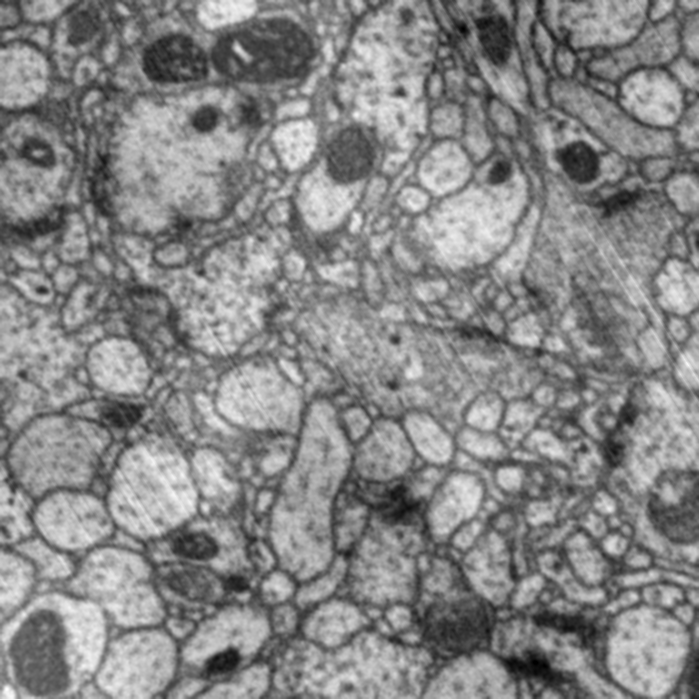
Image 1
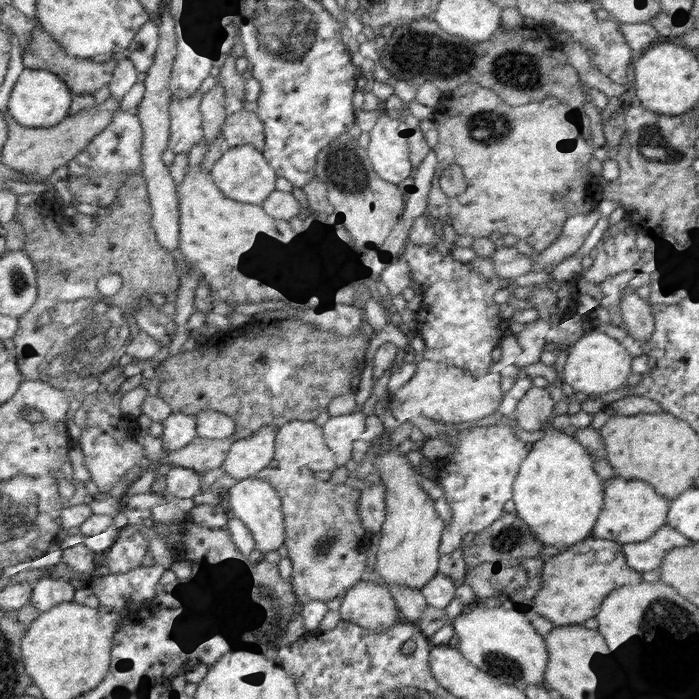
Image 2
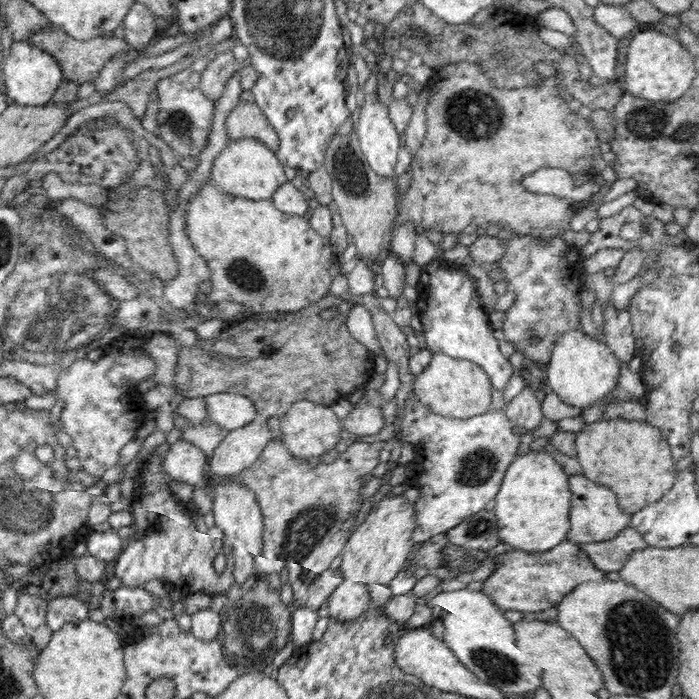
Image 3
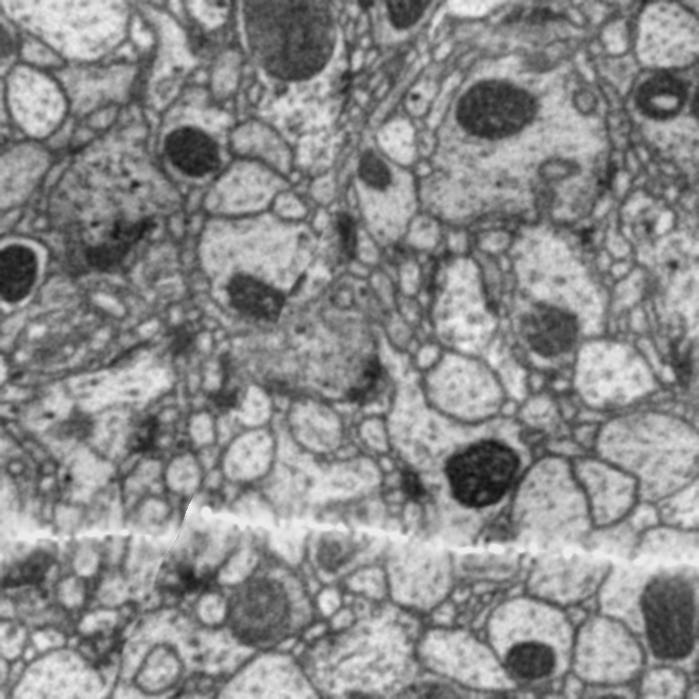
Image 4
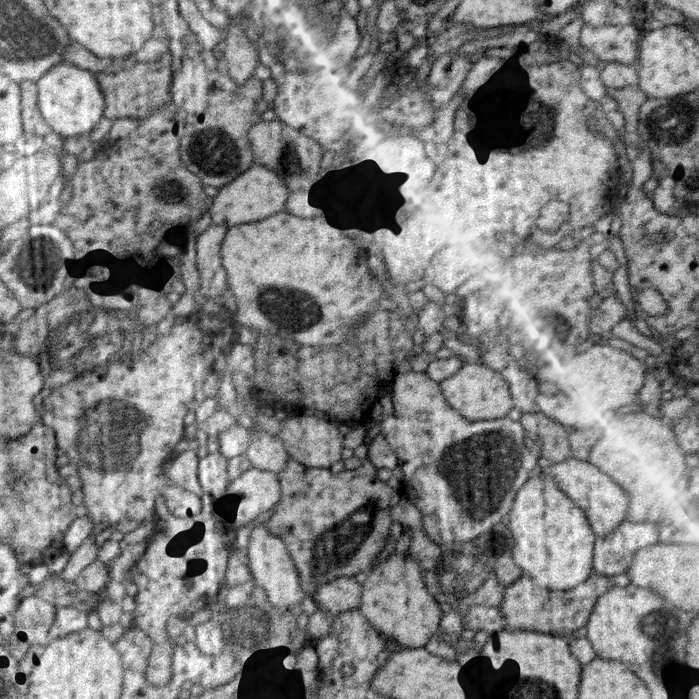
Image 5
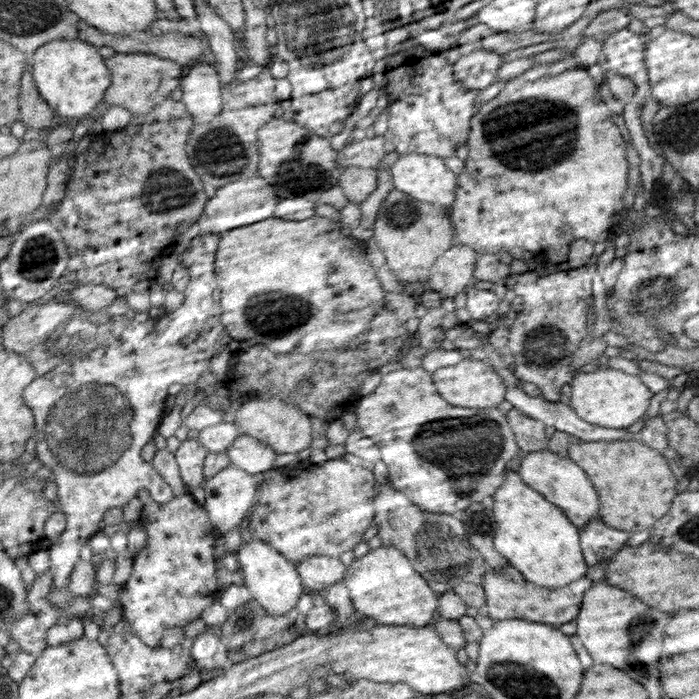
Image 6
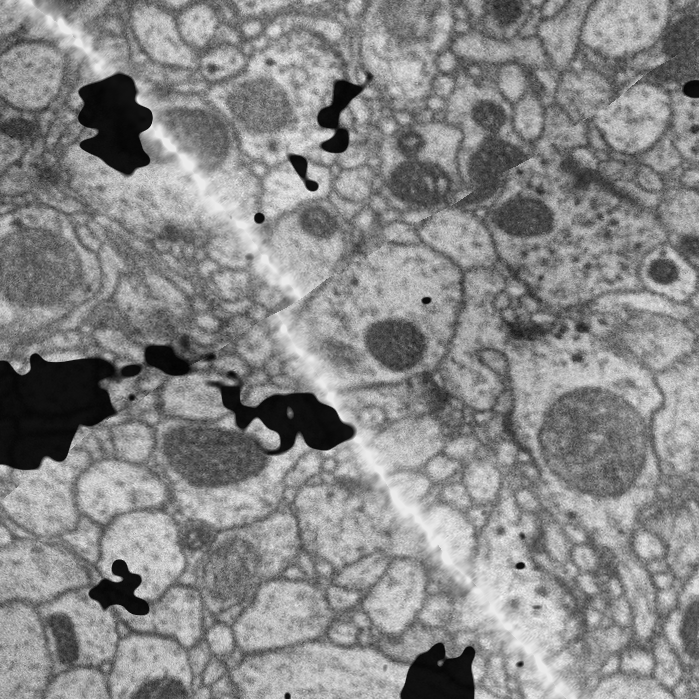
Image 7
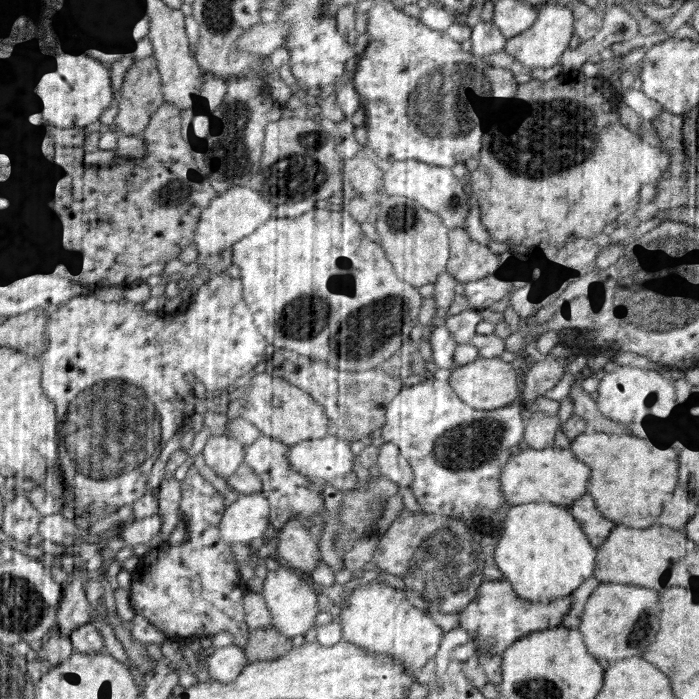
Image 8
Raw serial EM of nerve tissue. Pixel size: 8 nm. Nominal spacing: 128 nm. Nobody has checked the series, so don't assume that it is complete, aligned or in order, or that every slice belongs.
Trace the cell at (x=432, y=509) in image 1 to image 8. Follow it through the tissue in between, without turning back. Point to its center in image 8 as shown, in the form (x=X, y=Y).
(x=294, y=608)

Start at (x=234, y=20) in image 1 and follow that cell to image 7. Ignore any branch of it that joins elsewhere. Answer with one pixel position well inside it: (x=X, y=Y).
(x=197, y=24)

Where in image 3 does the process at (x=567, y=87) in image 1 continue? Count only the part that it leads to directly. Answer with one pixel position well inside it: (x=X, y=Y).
(x=15, y=135)

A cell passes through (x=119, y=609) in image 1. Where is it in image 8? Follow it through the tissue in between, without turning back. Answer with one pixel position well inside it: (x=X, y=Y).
(x=496, y=618)

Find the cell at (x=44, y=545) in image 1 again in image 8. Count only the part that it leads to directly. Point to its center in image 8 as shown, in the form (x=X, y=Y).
(x=596, y=528)

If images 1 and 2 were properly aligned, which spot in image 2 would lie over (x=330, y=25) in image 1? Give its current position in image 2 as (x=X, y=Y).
(x=357, y=30)

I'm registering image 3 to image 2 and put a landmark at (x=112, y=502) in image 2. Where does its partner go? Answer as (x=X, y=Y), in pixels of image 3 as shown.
(x=107, y=486)

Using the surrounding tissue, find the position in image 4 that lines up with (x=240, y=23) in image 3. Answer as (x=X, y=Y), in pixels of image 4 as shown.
(x=246, y=39)

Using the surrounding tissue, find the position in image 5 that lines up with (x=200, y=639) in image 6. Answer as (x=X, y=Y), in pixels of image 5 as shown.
(x=209, y=640)

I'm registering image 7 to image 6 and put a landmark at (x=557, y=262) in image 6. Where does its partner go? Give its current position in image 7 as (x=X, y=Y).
(x=148, y=238)

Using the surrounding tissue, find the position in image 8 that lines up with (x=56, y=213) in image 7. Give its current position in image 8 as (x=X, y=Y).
(x=647, y=228)

